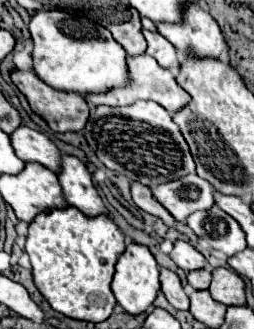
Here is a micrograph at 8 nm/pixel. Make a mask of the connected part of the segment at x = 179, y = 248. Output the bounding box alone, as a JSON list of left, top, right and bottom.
[170,240,206,272]

